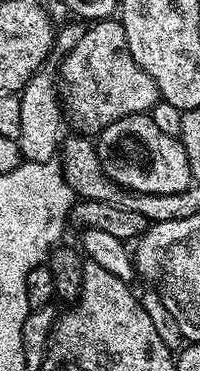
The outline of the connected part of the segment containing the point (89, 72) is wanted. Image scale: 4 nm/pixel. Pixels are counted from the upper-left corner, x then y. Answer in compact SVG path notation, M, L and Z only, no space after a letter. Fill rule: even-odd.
M118 19L97 20L88 28L91 29L72 46L71 53L63 60L61 84L65 89L65 108L68 113L71 111L71 120L79 127L76 129L83 134L98 134L105 126L121 118L150 113L153 105L159 103L161 97L155 80L149 78L149 74L145 74L145 70L141 70L137 62L133 62L133 54L129 54L129 42L125 38L125 30Z

